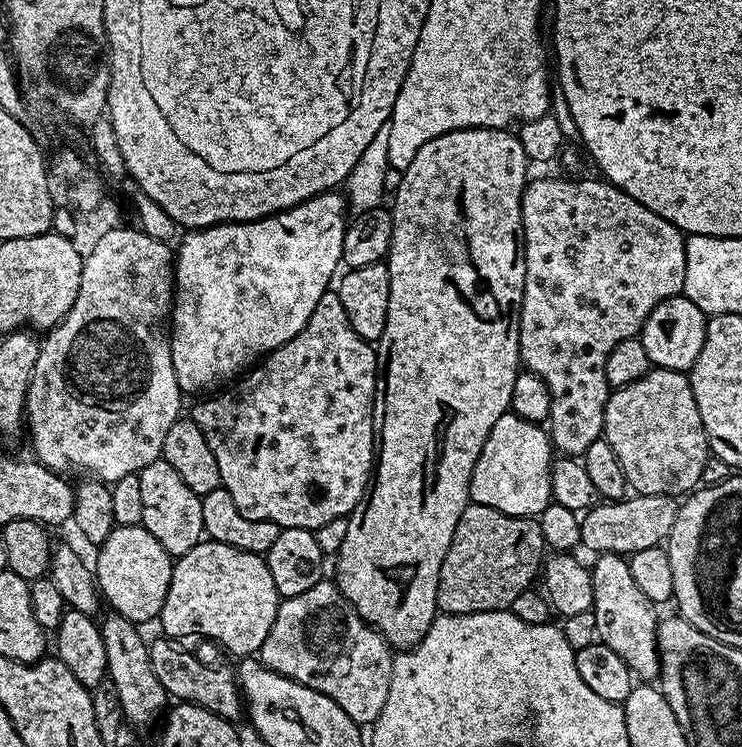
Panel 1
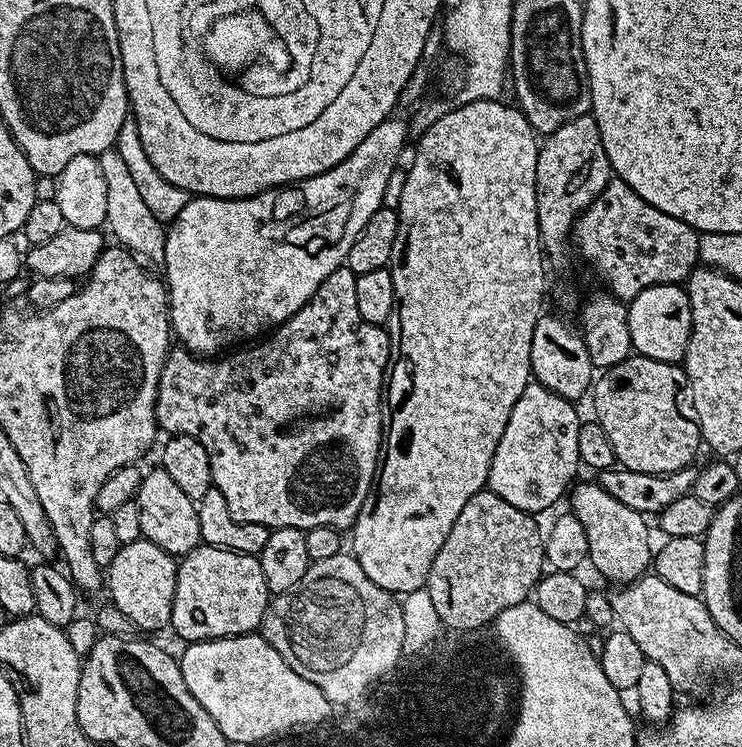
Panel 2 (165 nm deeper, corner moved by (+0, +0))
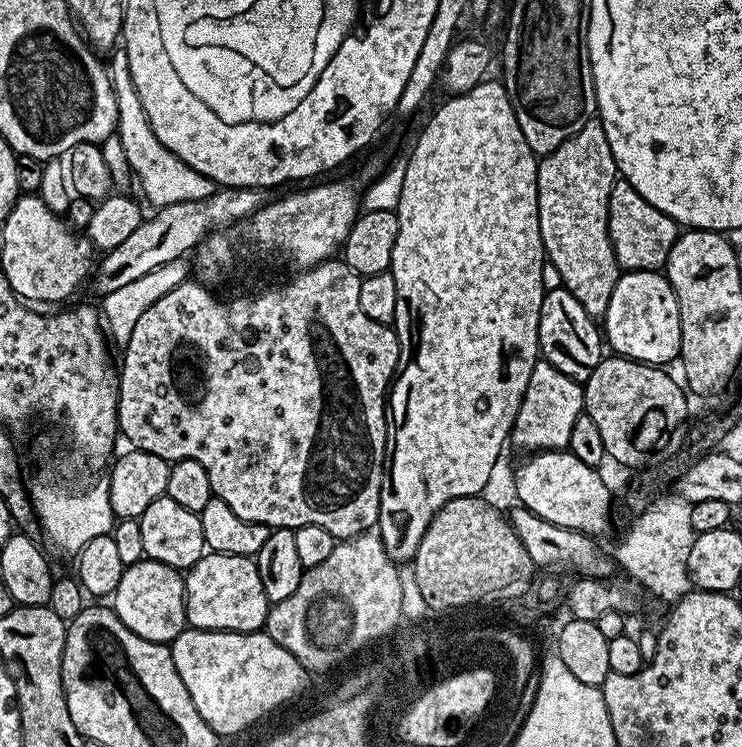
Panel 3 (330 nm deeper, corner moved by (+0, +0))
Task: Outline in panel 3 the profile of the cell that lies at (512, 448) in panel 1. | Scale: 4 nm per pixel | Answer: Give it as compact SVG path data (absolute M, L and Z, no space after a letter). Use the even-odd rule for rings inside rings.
M541 358L536 361L510 433L511 447L521 448L524 454L555 452L567 449L574 422L584 412L584 389L581 381L572 380L562 370Z

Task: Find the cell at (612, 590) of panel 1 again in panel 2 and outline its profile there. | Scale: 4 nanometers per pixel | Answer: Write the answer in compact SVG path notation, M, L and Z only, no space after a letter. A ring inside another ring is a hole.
M599 482L579 484L577 483L570 492L570 512L577 516L586 530L586 541L589 542L587 559L590 564L593 564L606 579L613 580L613 585L616 586L639 580L649 571L654 560L654 544L648 541L649 521L646 516L612 498Z

